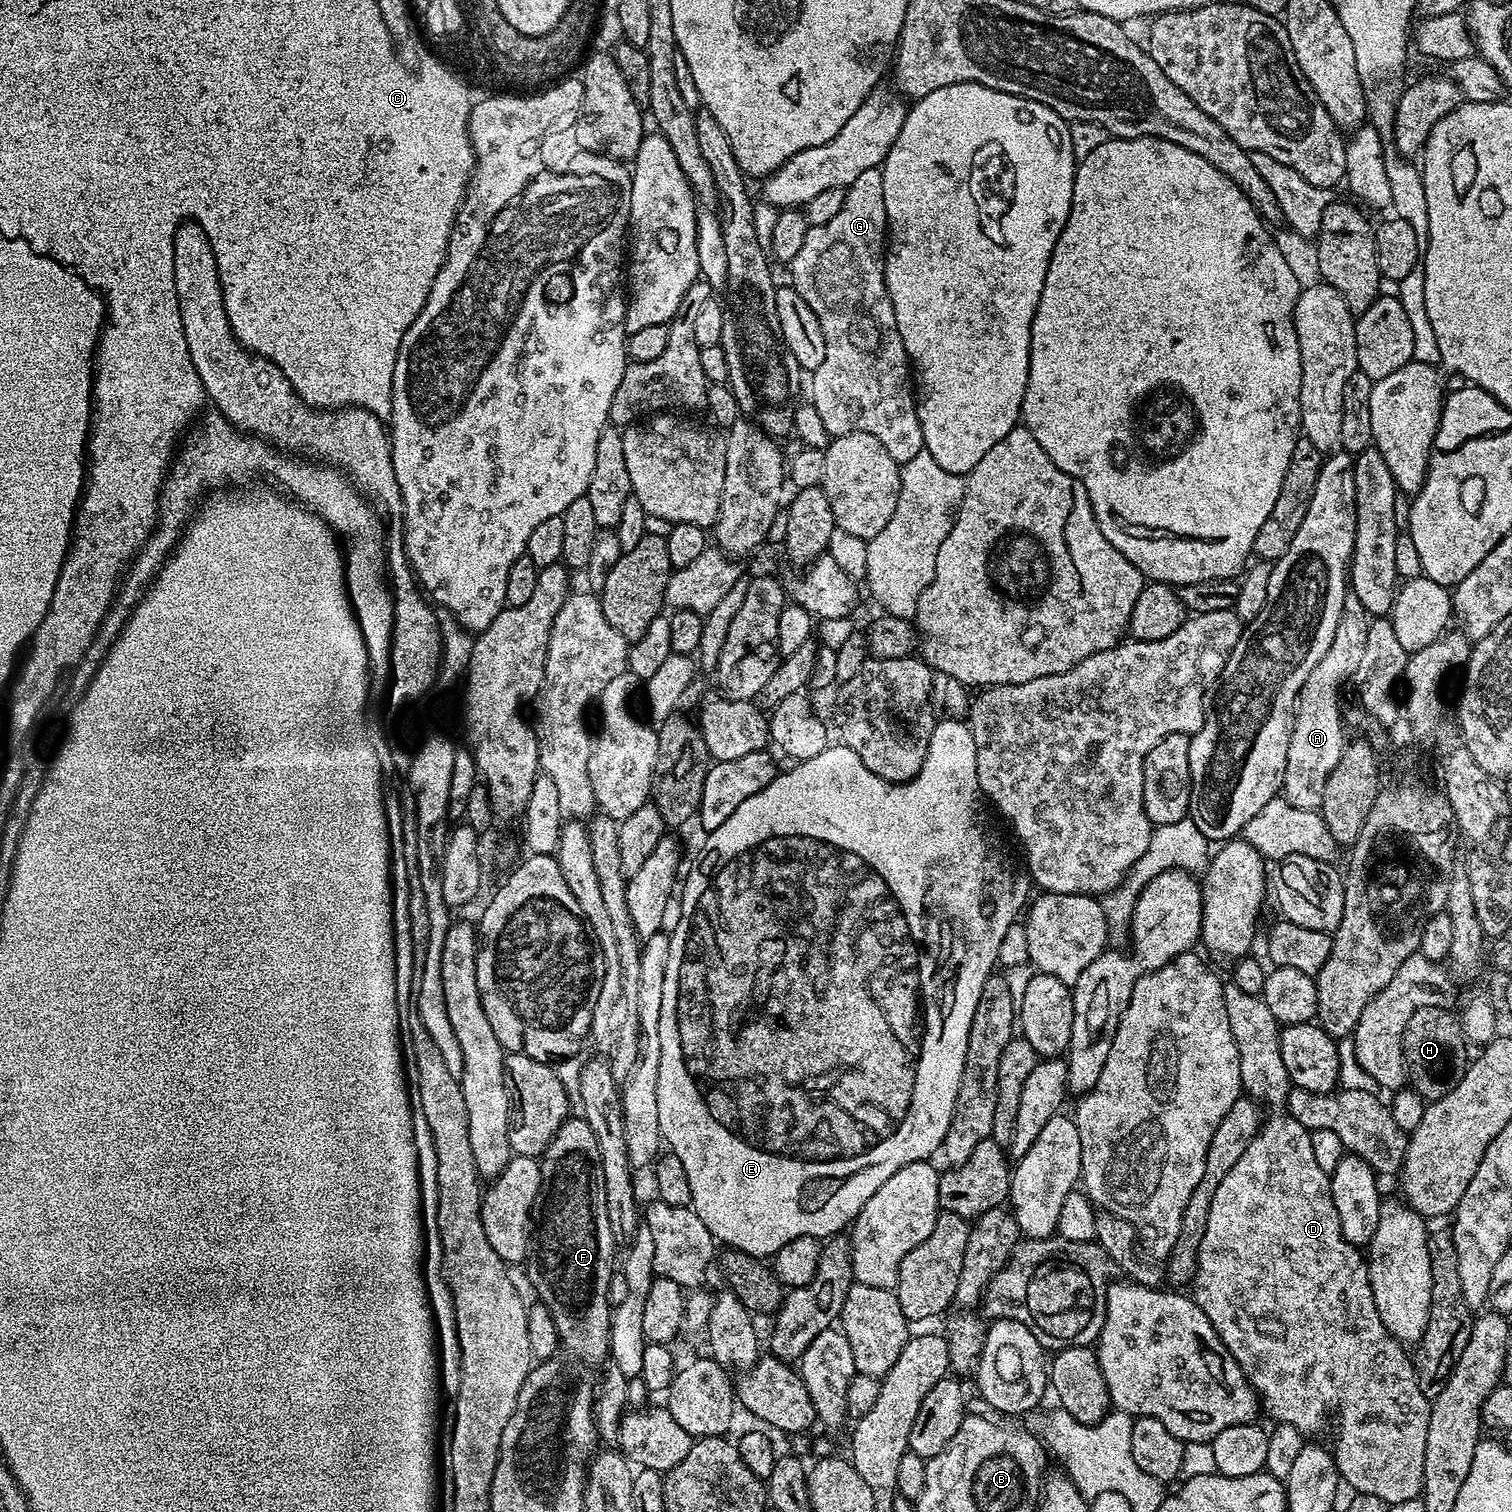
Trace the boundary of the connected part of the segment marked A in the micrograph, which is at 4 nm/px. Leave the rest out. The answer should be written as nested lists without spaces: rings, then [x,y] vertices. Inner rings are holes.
[[[1354,595],[1345,596],[1338,630],[1334,630],[1334,642],[1330,642],[1330,650],[1322,654],[1318,666],[1310,670],[1310,678],[1306,678],[1302,686],[1300,698],[1296,701],[1296,721],[1292,724],[1290,750],[1286,750],[1286,774],[1282,789],[1282,795],[1290,806],[1311,812],[1322,806],[1326,778],[1330,778],[1330,770],[1338,766],[1338,758],[1342,758],[1346,743],[1346,712],[1343,707],[1340,709],[1340,691],[1358,670],[1358,662],[1362,662],[1369,623],[1370,617],[1362,602],[1358,602]]]

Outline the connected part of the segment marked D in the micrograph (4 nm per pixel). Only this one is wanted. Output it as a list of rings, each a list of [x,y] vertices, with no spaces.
[[[1289,1114],[1272,1116],[1260,1125],[1260,1133],[1246,1146],[1242,1158],[1230,1166],[1230,1174],[1222,1178],[1218,1190],[1214,1190],[1214,1199],[1210,1202],[1210,1214],[1206,1214],[1206,1232],[1196,1259],[1196,1277],[1190,1285],[1190,1295],[1196,1305],[1210,1318],[1218,1338],[1230,1350],[1230,1354],[1244,1371],[1244,1376],[1252,1389],[1256,1391],[1259,1403],[1273,1416],[1276,1424],[1294,1426],[1301,1434],[1316,1432],[1324,1424],[1328,1411],[1336,1411],[1336,1445],[1330,1451],[1335,1456],[1341,1481],[1352,1487],[1353,1493],[1374,1494],[1388,1505],[1415,1500],[1422,1490],[1424,1463],[1426,1462],[1426,1430],[1430,1426],[1431,1403],[1418,1390],[1416,1366],[1411,1355],[1406,1353],[1405,1345],[1395,1340],[1378,1318],[1378,1306],[1374,1306],[1374,1294],[1370,1290],[1368,1261],[1365,1253],[1357,1245],[1346,1242],[1342,1226],[1338,1222],[1338,1210],[1334,1210],[1332,1197],[1332,1178],[1329,1172],[1318,1167],[1314,1158],[1312,1132]]]

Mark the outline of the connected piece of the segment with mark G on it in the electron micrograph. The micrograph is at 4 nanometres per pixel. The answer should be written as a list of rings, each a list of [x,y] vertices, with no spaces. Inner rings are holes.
[[[880,168],[862,170],[862,174],[858,174],[858,178],[854,178],[854,182],[844,193],[842,210],[838,210],[838,214],[834,214],[834,218],[830,218],[830,222],[825,222],[822,226],[809,227],[806,242],[802,242],[802,250],[798,251],[797,257],[790,263],[790,269],[792,269],[790,284],[806,304],[814,310],[814,314],[822,326],[822,334],[826,338],[826,358],[822,358],[822,366],[818,366],[810,376],[810,380],[812,380],[810,404],[818,410],[818,415],[822,418],[822,425],[828,431],[829,437],[835,438],[855,432],[874,434],[874,438],[878,438],[878,442],[882,442],[882,446],[886,446],[890,458],[894,458],[897,464],[903,466],[906,462],[910,462],[910,458],[914,458],[914,454],[924,451],[924,439],[922,438],[922,426],[918,422],[918,414],[916,413],[914,380],[910,375],[910,361],[906,354],[906,346],[902,346],[902,334],[898,334],[898,322],[894,322],[894,306],[890,302],[884,281],[887,227],[888,215],[882,194],[882,171]]]

